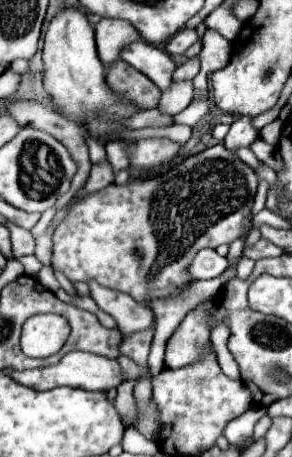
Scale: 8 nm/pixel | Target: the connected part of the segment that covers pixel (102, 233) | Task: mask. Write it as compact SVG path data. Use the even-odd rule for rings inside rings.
M216 144L212 148L206 148L194 156L188 156L184 158L178 166L170 168L168 174L162 176L154 176L154 178L136 178L136 180L128 180L126 184L118 186L118 184L110 184L98 192L92 192L92 194L86 194L84 198L80 198L70 214L64 218L64 222L56 228L54 232L54 266L58 270L64 272L64 276L70 280L70 282L88 282L88 280L96 280L98 284L106 286L106 288L112 288L112 290L120 290L120 292L126 292L130 294L132 298L140 300L140 302L146 302L150 304L150 300L154 298L164 298L164 296L170 296L170 294L176 294L180 292L182 288L188 286L190 282L190 276L186 276L186 264L190 264L194 252L198 252L200 248L218 248L220 244L232 244L236 238L240 238L242 234L246 234L250 230L250 208L254 204L254 194L256 194L256 172L246 166L234 152L230 152L224 144Z

